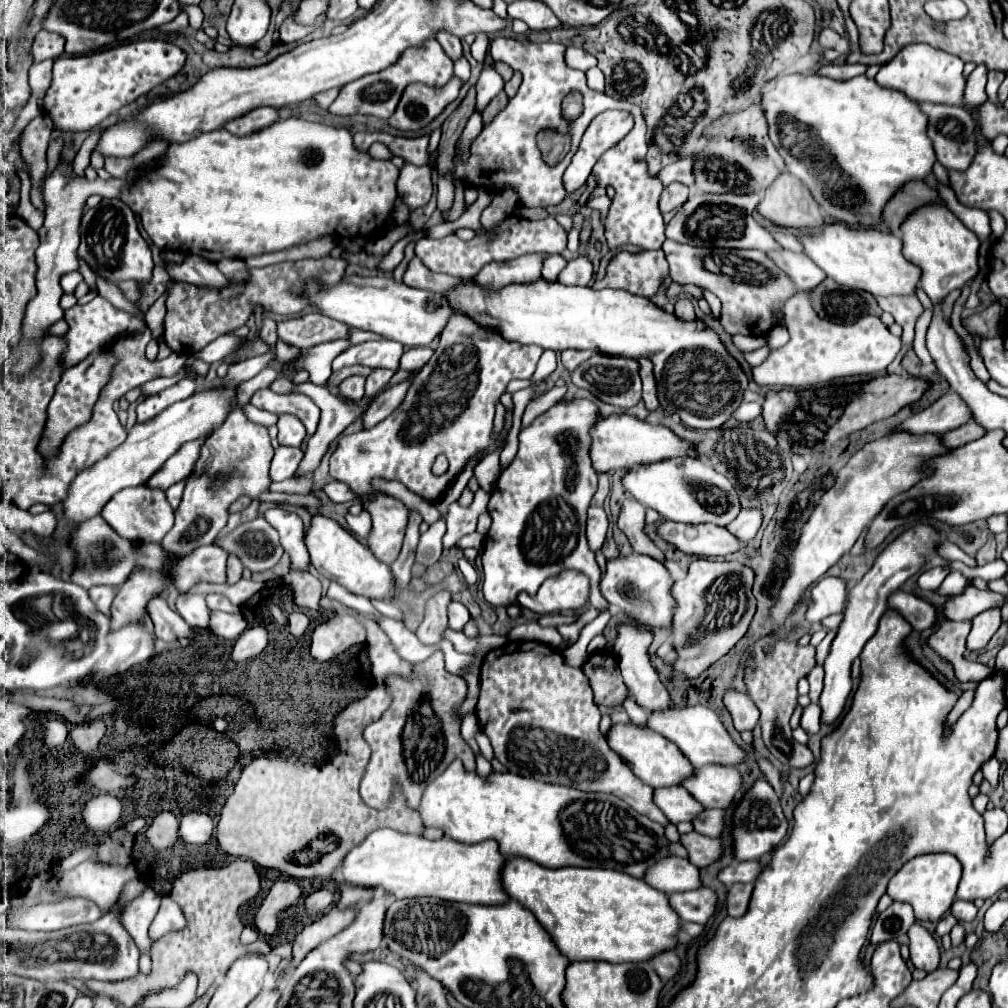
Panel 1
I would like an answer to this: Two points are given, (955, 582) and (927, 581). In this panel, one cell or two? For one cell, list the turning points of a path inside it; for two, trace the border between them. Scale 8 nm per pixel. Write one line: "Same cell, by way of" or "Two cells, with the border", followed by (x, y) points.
Two cells, with the border (936, 592), (940, 588), (940, 585), (943, 583), (943, 580), (950, 574), (950, 572)

